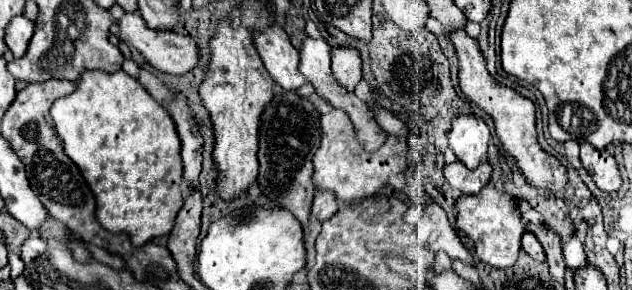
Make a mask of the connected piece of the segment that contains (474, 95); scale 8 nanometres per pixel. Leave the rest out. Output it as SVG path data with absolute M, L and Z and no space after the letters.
M455 31L449 35L457 55L459 55L459 85L463 95L477 103L485 113L493 117L497 137L501 139L503 147L507 153L511 153L519 165L519 169L525 173L527 181L539 189L549 189L559 197L559 187L563 187L563 179L567 179L565 167L549 153L545 153L539 143L537 143L537 133L535 133L535 107L529 99L521 97L509 87L503 87L495 83L495 79L489 75L485 67L485 57L481 55L477 39L469 37L465 31Z

